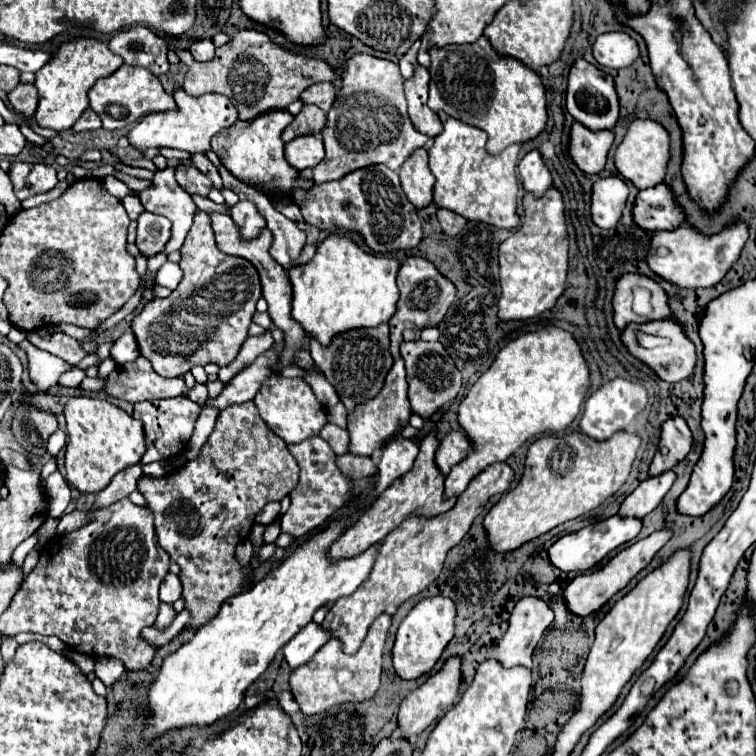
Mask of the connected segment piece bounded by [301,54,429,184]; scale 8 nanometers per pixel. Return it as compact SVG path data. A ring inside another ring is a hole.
M355 54L345 62L341 72L341 90L327 112L327 122L321 134L325 142L323 162L305 170L305 174L301 172L301 176L315 180L315 184L339 180L357 168L373 164L399 170L413 150L423 148L429 142L427 136L413 128L407 116L403 78L399 76L397 64L371 54Z

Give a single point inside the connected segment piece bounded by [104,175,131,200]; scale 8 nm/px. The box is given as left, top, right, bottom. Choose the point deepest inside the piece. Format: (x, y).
(113, 185)

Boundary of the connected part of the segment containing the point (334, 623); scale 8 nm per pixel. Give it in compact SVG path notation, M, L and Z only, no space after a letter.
M505 462L493 464L469 482L467 490L457 498L457 504L453 506L451 512L445 512L443 516L431 520L419 520L411 516L395 530L391 530L391 534L387 534L381 540L383 544L379 546L369 578L355 590L355 594L343 596L335 602L325 622L321 624L323 630L327 630L331 638L337 638L341 642L341 650L345 654L355 654L377 616L393 614L405 600L423 592L441 574L447 552L463 540L473 520L485 508L487 500L493 494L505 492L511 480L513 480L513 470Z

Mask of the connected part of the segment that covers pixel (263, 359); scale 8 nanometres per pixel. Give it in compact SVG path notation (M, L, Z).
M267 350L265 354L261 354L253 364L249 364L247 368L243 368L241 372L237 372L221 390L221 394L217 398L209 398L205 402L205 406L213 406L219 412L225 410L227 406L233 404L241 404L247 400L255 398L255 392L259 392L259 384L263 382L263 376L273 374L271 364L275 364L275 352Z

